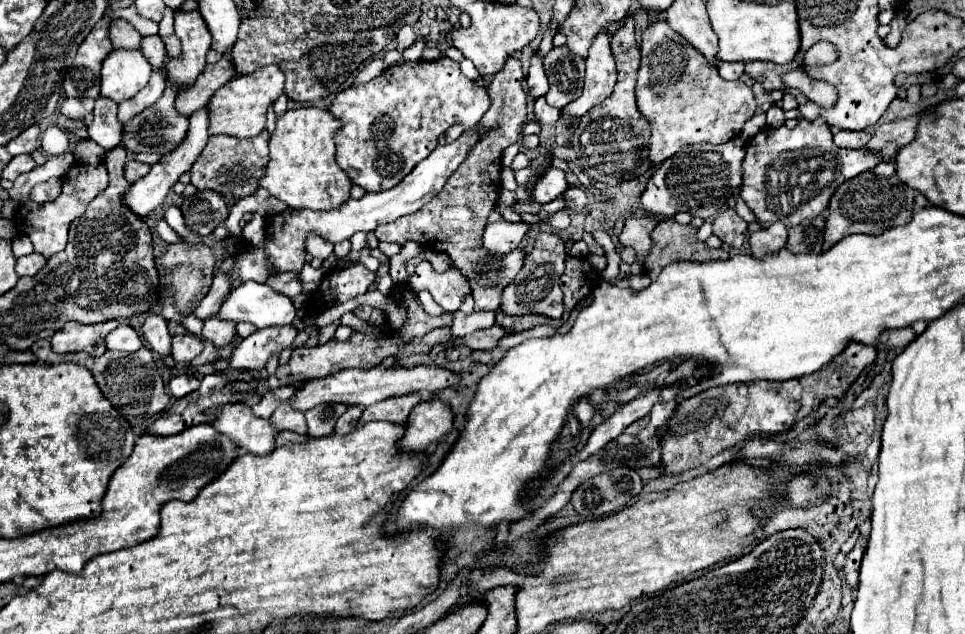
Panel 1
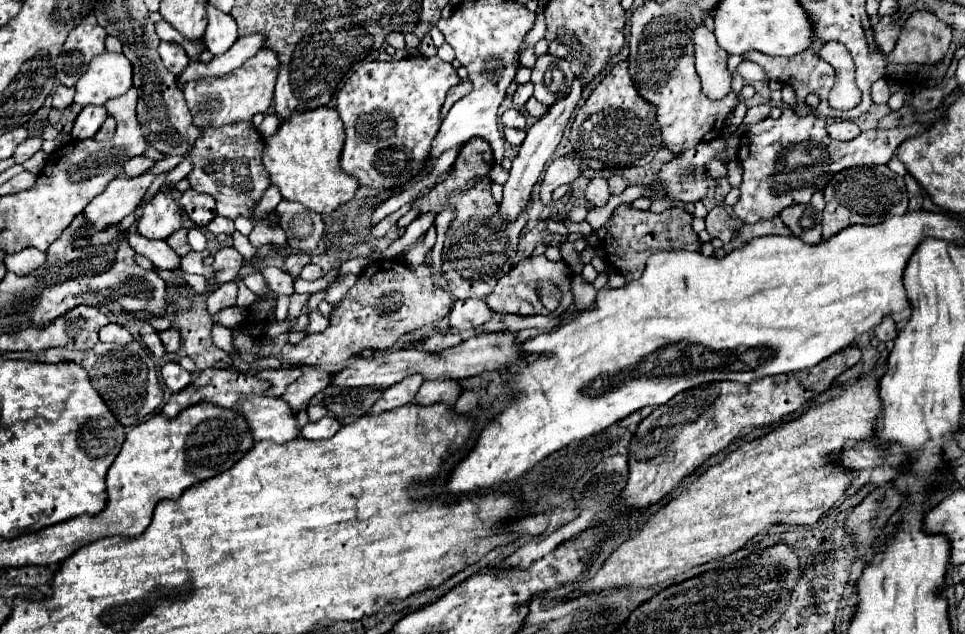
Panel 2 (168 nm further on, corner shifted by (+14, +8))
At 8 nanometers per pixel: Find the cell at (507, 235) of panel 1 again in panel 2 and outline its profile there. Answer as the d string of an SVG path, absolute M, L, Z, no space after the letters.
M576 77L576 79L574 79L574 85L572 85L572 91L570 91L564 99L556 101L556 103L548 109L548 113L546 113L544 117L540 117L540 119L528 129L526 139L524 139L524 143L522 143L518 155L516 155L514 161L512 161L510 177L508 177L508 181L504 183L504 199L502 199L502 203L500 203L500 207L498 207L498 215L502 217L504 223L512 223L512 219L516 219L516 215L520 215L520 213L526 209L528 199L530 199L530 193L532 193L534 185L538 183L538 179L540 179L540 175L542 175L542 171L544 171L544 165L548 163L548 159L552 157L556 145L560 143L562 133L564 133L564 129L566 129L566 125L568 125L568 121L570 121L570 117L572 117L572 113L574 113L574 107L576 107L578 101L582 99L582 93L584 93L584 85L582 85L580 79Z

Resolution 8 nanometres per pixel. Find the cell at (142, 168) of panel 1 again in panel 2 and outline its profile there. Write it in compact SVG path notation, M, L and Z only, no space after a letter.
M132 157L132 159L128 159L128 163L124 163L124 175L126 177L138 177L144 171L148 171L150 167L152 167L152 159Z

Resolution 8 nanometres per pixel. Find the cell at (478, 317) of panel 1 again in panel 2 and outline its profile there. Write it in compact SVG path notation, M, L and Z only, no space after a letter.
M456 299L450 311L450 327L456 331L468 331L476 329L482 323L486 323L492 317L492 311L484 301L478 299Z

